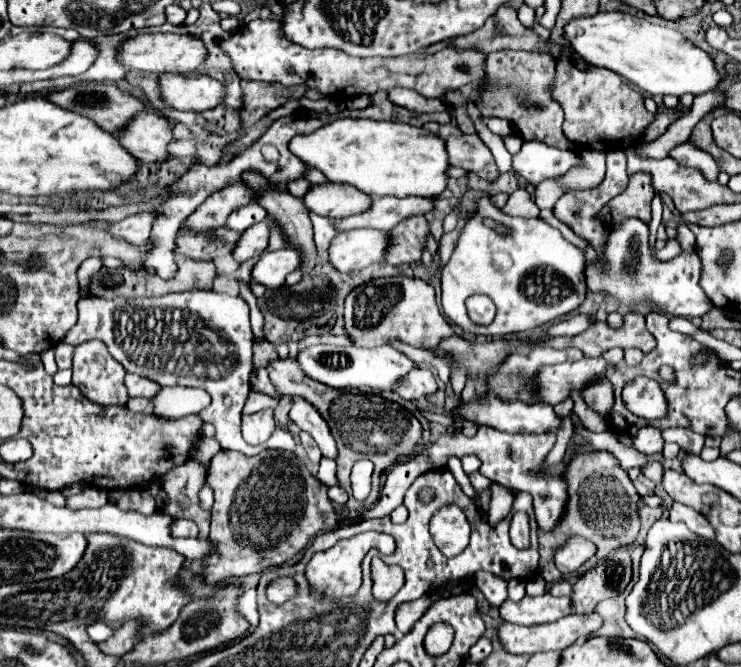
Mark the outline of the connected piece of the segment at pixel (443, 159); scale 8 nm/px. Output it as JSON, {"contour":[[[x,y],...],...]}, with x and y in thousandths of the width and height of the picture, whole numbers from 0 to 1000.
{"contour":[[[459,177],[421,201],[391,210],[391,228],[432,252],[445,273],[472,276],[497,294],[591,294],[602,282],[605,231],[599,210],[572,192],[497,177]]]}

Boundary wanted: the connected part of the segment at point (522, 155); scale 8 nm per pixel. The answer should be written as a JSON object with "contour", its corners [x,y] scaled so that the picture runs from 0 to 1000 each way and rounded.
{"contour":[[[707,213],[704,225],[694,231],[694,258],[726,279],[731,270],[761,264],[769,252],[785,246],[785,237],[769,225],[753,225],[731,213]]]}

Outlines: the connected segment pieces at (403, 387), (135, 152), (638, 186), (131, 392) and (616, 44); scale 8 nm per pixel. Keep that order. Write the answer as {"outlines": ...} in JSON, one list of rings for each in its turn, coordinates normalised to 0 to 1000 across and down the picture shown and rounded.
{"outlines":[[[[559,552],[543,570],[537,570],[537,576],[532,576],[529,582],[529,588],[534,588],[545,600],[578,594],[578,591],[586,591],[588,585],[591,579],[588,579],[586,561],[578,552]]],[[[205,162],[181,174],[181,180],[175,180],[175,186],[170,186],[170,192],[165,192],[157,204],[165,210],[170,228],[175,228],[186,243],[227,237],[224,219],[232,210],[232,195],[227,180]]],[[[874,258],[853,261],[848,282],[831,297],[826,297],[818,306],[818,312],[812,312],[812,318],[807,318],[807,330],[818,336],[818,342],[834,342],[837,336],[834,330],[856,327],[856,324],[861,324],[861,330],[877,333],[880,297],[883,297],[880,264]]],[[[170,561],[167,564],[167,576],[173,582],[173,594],[189,594],[189,597],[205,597],[213,588],[213,576],[208,576],[205,570],[194,567],[194,564],[181,564],[181,561]]],[[[810,15],[802,24],[769,30],[761,42],[761,60],[783,84],[791,84],[799,99],[823,102],[874,141],[920,144],[931,138],[939,144],[966,135],[977,117],[966,108],[961,87],[926,60],[915,45],[880,36],[839,15]]]]}

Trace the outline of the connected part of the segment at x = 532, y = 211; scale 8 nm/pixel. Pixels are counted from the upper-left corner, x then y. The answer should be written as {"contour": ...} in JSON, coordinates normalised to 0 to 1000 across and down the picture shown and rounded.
{"contour":[[[699,282],[694,291],[688,291],[683,309],[677,312],[680,321],[686,324],[704,324],[704,327],[726,327],[726,309],[715,297],[715,291],[704,282]]]}

